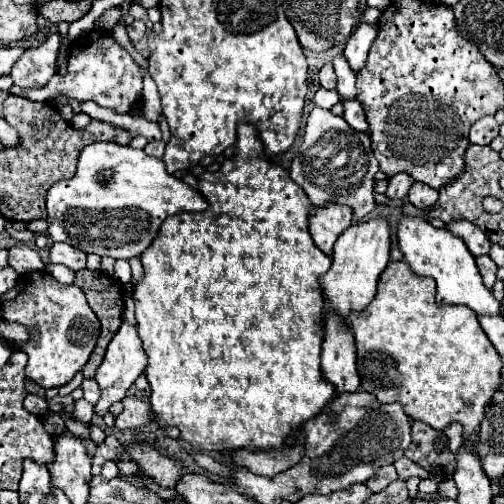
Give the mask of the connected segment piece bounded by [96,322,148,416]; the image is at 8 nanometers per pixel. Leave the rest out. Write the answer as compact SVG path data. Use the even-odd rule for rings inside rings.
M122 322L120 330L118 330L116 336L112 338L112 342L108 344L106 356L104 356L104 360L102 360L102 364L100 364L98 372L96 372L96 382L100 384L100 392L102 392L102 396L100 396L98 404L96 404L96 414L102 414L102 416L104 416L104 414L108 412L108 408L110 408L114 402L122 400L122 398L126 396L128 388L130 388L130 386L136 382L136 378L144 372L146 364L148 364L148 356L146 356L142 344L140 344L136 326L134 326L134 324L128 324L128 322Z

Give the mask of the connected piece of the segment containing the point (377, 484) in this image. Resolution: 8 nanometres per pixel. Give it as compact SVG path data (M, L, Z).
M382 466L366 484L372 492L382 492L382 488L386 488L394 478L398 478L396 468L394 466Z

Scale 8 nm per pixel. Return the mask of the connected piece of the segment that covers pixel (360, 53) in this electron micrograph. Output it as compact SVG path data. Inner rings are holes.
M362 22L356 26L352 36L348 38L346 48L344 48L344 56L354 72L358 72L364 66L368 50L370 50L372 42L376 40L376 36L378 36L378 26Z

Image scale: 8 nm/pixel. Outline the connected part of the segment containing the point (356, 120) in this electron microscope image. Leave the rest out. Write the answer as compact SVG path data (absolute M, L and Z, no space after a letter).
M354 98L354 100L342 100L342 106L344 106L344 120L346 120L354 130L368 132L368 124L366 124L366 116L364 116L362 104Z

